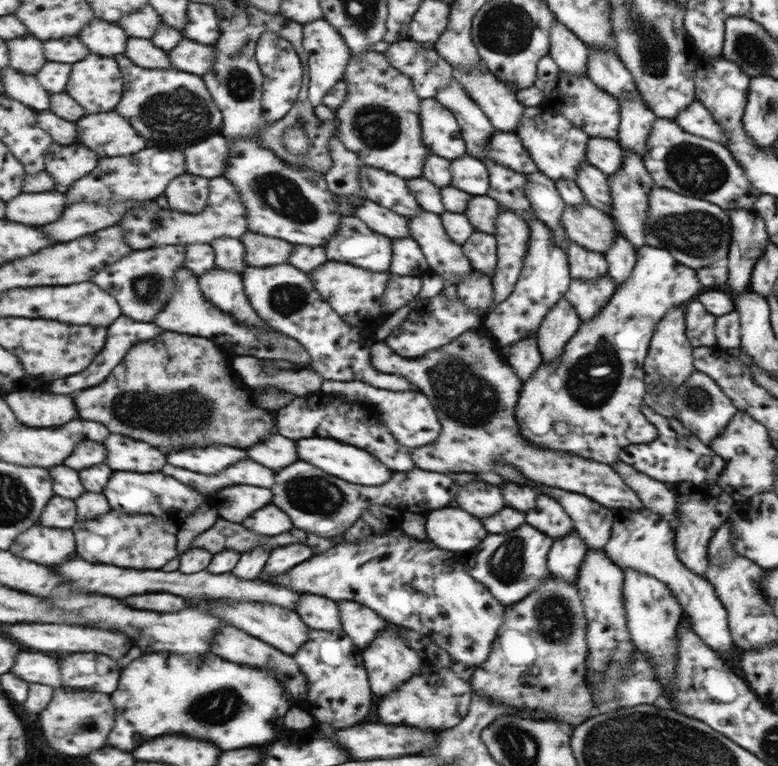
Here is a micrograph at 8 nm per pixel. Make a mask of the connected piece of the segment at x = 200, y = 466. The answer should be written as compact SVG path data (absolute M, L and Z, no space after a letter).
M207 446L207 448L185 448L169 454L169 464L187 468L201 474L217 474L239 460L245 460L247 452L233 446Z

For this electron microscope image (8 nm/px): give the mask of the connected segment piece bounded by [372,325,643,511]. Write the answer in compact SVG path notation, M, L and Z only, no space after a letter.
M483 325L476 329L463 332L454 341L435 348L427 354L414 358L401 358L389 350L384 341L373 345L373 366L380 373L402 376L424 394L439 415L440 434L437 440L429 445L423 445L413 450L413 458L417 458L417 468L433 470L433 472L494 472L497 460L517 469L528 480L539 482L545 487L553 487L567 492L574 492L611 510L640 509L641 501L637 495L622 481L622 478L610 465L595 462L593 459L567 454L553 449L542 449L532 445L520 435L520 428L516 421L515 408L519 404L520 389L523 383L517 378L515 371L507 363L507 359L498 351L491 331Z

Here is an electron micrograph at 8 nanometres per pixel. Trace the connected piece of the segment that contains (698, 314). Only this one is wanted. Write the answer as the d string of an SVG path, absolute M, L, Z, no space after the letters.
M689 300L683 306L684 335L693 347L714 346L716 344L716 315L709 314L699 300Z

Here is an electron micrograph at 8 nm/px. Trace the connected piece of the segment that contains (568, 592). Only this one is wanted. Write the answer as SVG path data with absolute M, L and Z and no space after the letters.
M549 573L537 590L513 605L504 605L504 608L503 624L497 630L488 657L472 672L469 682L472 692L487 697L493 703L512 706L517 710L543 710L553 714L542 721L553 720L575 725L583 718L589 718L595 712L595 706L584 682L588 626L576 585L563 582Z

